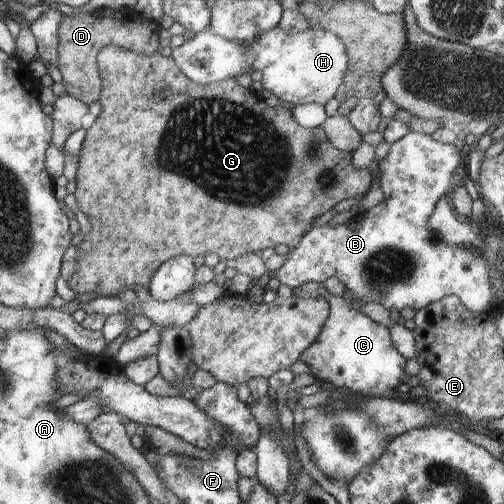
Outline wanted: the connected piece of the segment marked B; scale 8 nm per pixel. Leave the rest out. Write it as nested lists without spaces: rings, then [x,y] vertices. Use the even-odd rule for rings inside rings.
[[[429,130],[422,134],[416,131],[405,133],[405,136],[390,144],[386,156],[378,162],[383,171],[379,178],[382,201],[363,212],[361,218],[347,221],[345,224],[327,222],[311,227],[271,275],[277,278],[279,284],[291,289],[309,281],[323,283],[326,278],[337,278],[343,288],[359,300],[358,303],[381,304],[388,311],[390,308],[398,311],[411,308],[418,311],[449,295],[458,296],[461,304],[470,311],[481,312],[494,308],[488,261],[477,252],[474,253],[472,248],[465,247],[465,244],[437,242],[435,233],[428,227],[428,218],[432,215],[435,202],[448,190],[451,174],[454,174],[453,170],[457,164],[459,154],[453,144],[433,140]]]

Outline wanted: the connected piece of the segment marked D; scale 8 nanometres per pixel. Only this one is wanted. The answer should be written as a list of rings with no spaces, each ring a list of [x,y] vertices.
[[[99,7],[91,12],[75,13],[60,18],[57,27],[58,36],[58,70],[67,95],[87,104],[95,103],[100,98],[103,86],[100,84],[99,66],[96,56],[107,45],[115,45],[138,55],[152,55],[157,48],[159,26],[153,19],[145,19],[141,13],[129,7],[112,10]]]

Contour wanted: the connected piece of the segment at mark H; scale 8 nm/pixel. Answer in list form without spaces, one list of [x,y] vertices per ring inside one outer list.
[[[275,26],[260,33],[249,45],[241,45],[203,28],[193,38],[171,48],[170,57],[189,80],[200,85],[259,70],[262,88],[294,105],[324,105],[334,96],[348,68],[348,53],[342,40],[329,31],[311,27],[298,33],[286,33]]]

